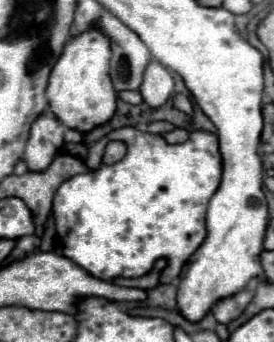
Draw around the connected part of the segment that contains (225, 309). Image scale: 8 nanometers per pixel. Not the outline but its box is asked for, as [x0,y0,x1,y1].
[212,290,252,326]

